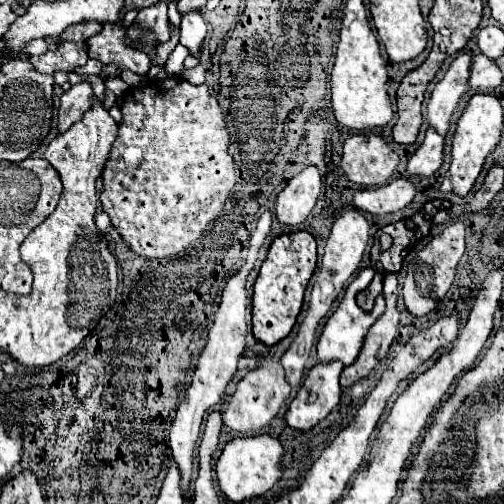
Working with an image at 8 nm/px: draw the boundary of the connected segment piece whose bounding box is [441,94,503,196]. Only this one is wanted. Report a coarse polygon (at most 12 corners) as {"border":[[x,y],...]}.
{"border":[[473,94],[455,124],[443,192],[465,196],[499,142],[503,108]]}

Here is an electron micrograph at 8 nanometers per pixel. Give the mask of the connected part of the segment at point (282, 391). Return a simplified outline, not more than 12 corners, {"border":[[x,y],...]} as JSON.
{"border":[[279,358],[249,370],[223,412],[231,430],[259,432],[291,394]]}

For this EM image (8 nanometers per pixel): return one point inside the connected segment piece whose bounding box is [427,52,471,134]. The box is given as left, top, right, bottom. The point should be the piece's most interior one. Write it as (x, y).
(453, 85)

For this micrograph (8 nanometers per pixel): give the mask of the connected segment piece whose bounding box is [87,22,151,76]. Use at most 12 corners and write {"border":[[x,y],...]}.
{"border":[[121,22],[87,40],[89,56],[147,76],[149,56],[123,44]]}

